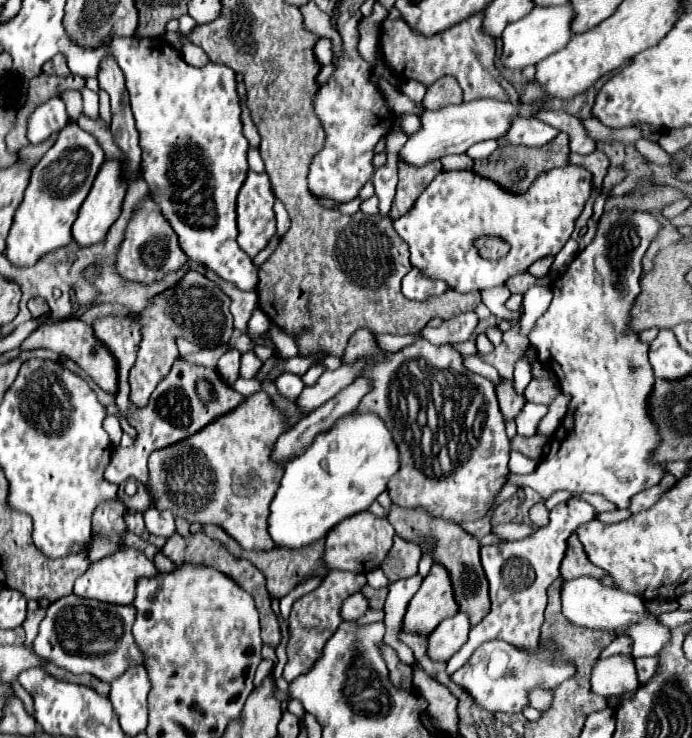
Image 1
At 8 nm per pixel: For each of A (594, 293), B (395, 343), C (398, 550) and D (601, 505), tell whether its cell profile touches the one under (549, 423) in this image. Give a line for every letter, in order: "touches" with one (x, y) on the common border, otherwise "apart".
A: touches (563, 414)
B: apart
C: apart
D: apart

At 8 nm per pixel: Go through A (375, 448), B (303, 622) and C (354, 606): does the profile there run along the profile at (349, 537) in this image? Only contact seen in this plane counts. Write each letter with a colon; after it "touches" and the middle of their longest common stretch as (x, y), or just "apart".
A: touches (344, 519)
B: touches (348, 570)
C: apart

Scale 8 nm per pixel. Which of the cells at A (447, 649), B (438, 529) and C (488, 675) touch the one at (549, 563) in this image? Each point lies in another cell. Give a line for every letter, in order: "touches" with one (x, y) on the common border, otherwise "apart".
A: touches (460, 647)
B: touches (488, 586)
C: touches (503, 641)

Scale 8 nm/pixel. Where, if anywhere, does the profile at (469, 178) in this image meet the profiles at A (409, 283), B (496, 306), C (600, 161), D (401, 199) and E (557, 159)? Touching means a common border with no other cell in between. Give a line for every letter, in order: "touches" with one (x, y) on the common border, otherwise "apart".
A: touches (431, 278)
B: touches (493, 287)
C: touches (585, 169)
D: touches (418, 195)
E: touches (519, 190)

